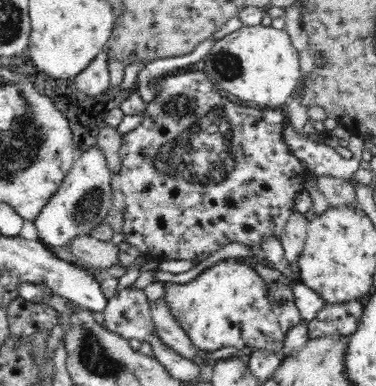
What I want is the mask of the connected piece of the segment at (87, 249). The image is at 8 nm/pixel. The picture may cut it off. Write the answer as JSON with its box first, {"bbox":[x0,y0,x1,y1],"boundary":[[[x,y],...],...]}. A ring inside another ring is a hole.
{"bbox":[65,234,121,268],"boundary":[[[79,234],[65,244],[67,250],[77,260],[94,268],[108,268],[120,261],[121,246],[114,246],[109,241],[101,241],[93,236]]]}

